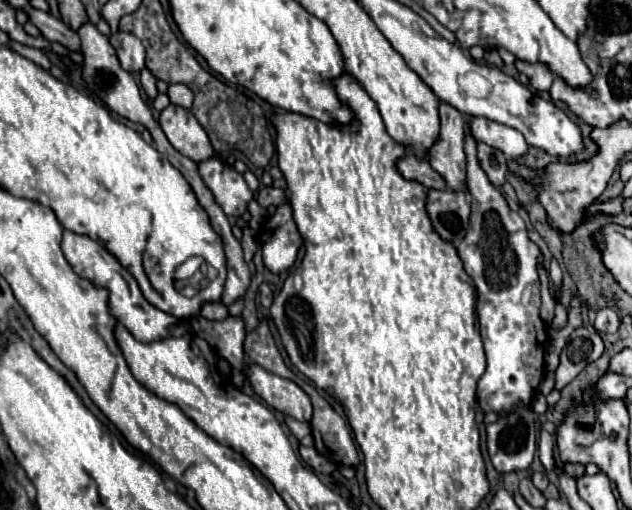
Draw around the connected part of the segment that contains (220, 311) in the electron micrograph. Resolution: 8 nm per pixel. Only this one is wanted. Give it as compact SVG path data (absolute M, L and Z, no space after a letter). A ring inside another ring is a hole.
M212 302L212 304L204 304L202 312L200 312L204 318L208 320L220 320L220 318L226 318L228 316L228 306L224 306L222 302Z

